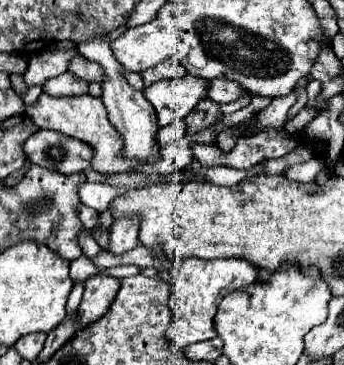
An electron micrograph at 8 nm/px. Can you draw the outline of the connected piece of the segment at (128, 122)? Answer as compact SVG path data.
M103 34L95 40L89 40L89 42L83 42L79 44L79 54L85 56L87 60L93 60L97 64L103 66L105 70L105 80L103 80L103 104L107 106L109 110L109 122L115 126L115 130L121 134L121 140L123 140L123 148L121 148L121 156L123 158L129 158L129 160L139 160L139 162L145 162L145 164L155 164L159 160L159 144L157 144L157 130L159 130L159 124L157 124L157 116L155 116L155 108L153 104L143 96L143 92L131 88L127 84L127 80L123 78L123 66L117 62L117 58L113 56L111 48L109 48L109 38Z

